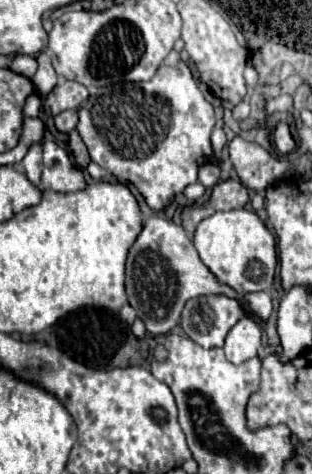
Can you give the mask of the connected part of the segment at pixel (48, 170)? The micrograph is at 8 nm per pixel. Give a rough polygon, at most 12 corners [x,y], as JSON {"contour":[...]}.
{"contour":[[43,142],[41,188],[77,192],[87,188],[67,150]]}

